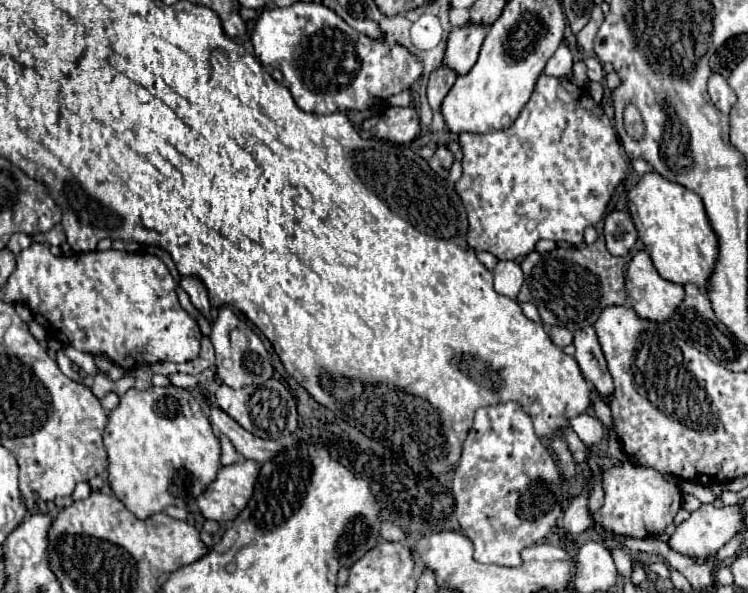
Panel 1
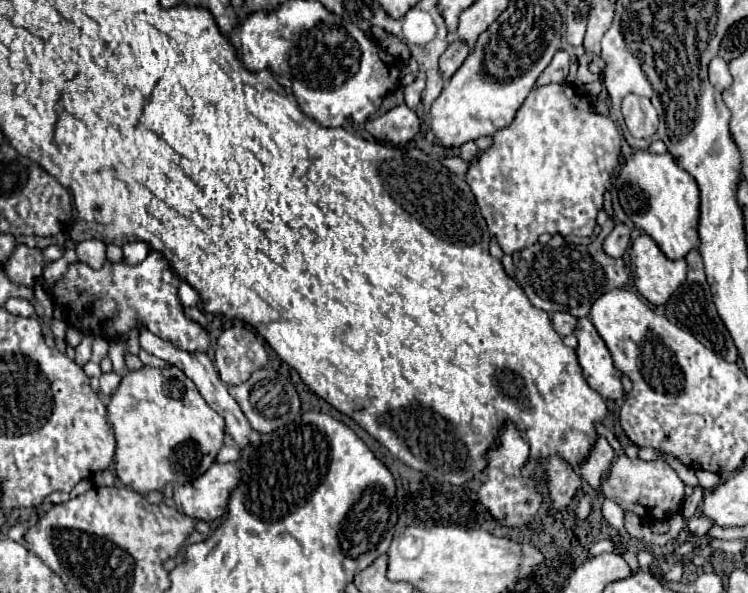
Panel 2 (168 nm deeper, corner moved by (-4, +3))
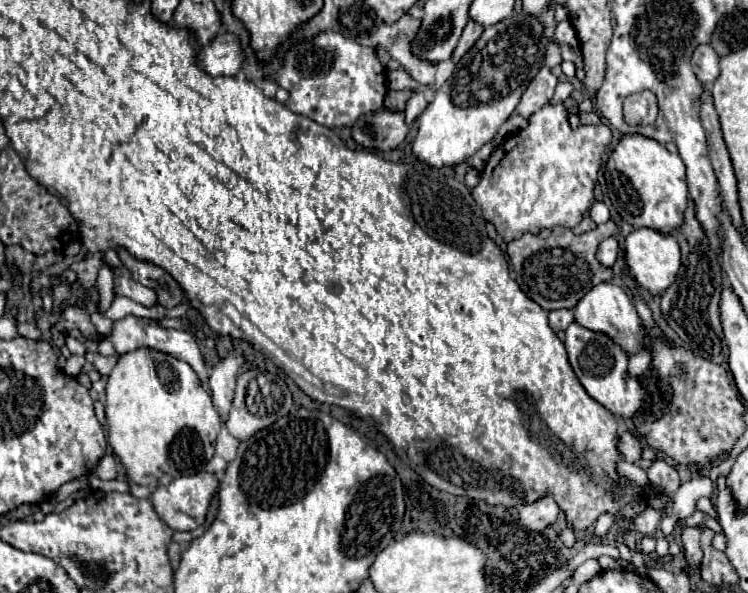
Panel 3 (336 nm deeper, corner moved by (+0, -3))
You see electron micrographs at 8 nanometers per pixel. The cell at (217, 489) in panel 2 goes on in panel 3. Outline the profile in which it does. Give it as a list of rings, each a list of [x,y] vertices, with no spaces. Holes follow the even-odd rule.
[[[197,472],[193,476],[175,478],[167,486],[157,486],[153,490],[153,494],[149,496],[149,500],[151,500],[153,508],[155,508],[155,512],[159,514],[159,518],[171,530],[177,530],[177,528],[195,530],[195,528],[203,526],[205,514],[207,514],[207,508],[209,508],[209,500],[211,500],[213,492],[217,490],[217,486],[219,486],[219,482],[215,480],[213,474],[209,474],[209,472]]]

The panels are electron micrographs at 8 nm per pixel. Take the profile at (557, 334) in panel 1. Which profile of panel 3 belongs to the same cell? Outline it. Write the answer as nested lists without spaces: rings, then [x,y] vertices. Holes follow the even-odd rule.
[[[561,308],[561,310],[553,310],[553,312],[549,312],[549,326],[551,326],[555,332],[565,330],[571,322],[573,322],[573,312],[567,310],[567,308]]]

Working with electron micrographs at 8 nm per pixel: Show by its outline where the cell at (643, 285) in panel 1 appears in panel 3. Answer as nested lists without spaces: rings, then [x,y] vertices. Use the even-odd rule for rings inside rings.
[[[635,228],[627,238],[625,238],[625,260],[631,270],[631,274],[637,278],[639,286],[649,290],[651,294],[659,294],[673,284],[677,270],[681,266],[681,254],[677,248],[675,234],[667,232],[657,232],[653,228]]]

